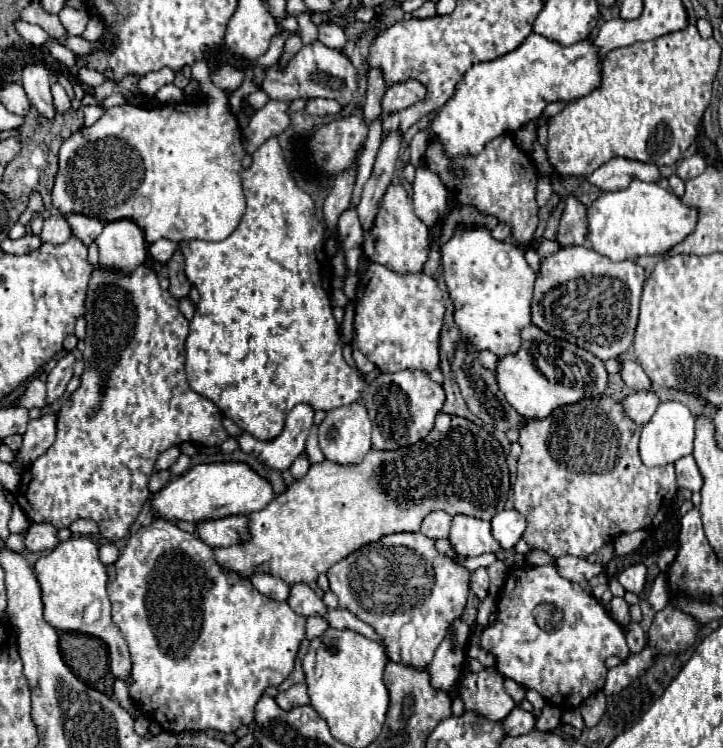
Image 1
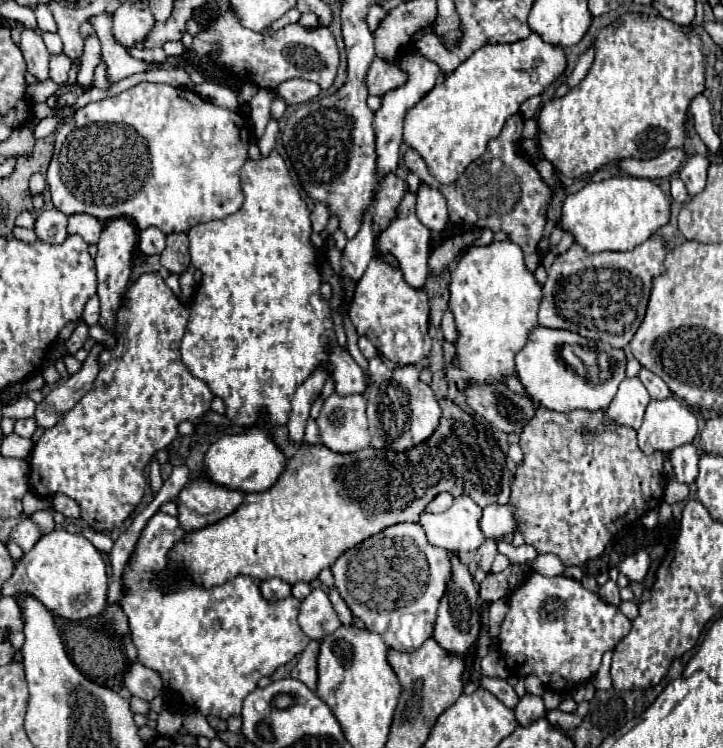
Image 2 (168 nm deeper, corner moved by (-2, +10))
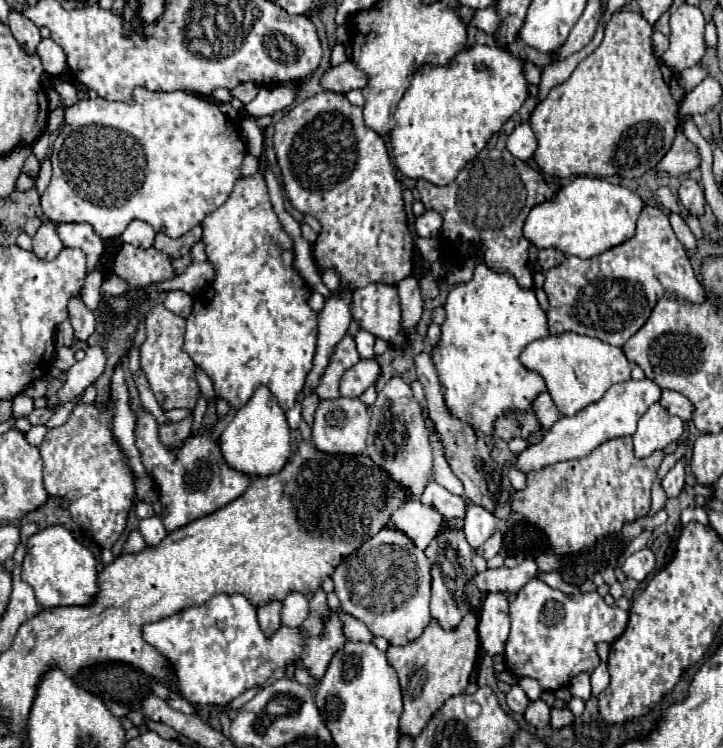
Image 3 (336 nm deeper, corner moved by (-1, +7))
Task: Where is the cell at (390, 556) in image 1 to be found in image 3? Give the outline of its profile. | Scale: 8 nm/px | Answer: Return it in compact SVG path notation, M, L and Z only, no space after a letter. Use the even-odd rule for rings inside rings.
M384 527L378 535L364 541L358 551L336 567L332 581L342 611L362 621L376 637L386 637L392 645L406 645L418 639L430 623L428 557L396 529Z

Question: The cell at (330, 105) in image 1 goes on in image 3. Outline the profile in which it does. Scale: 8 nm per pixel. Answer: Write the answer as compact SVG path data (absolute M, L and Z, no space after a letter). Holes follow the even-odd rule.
M272 85L272 87L262 87L258 91L258 95L244 105L244 111L250 117L264 117L264 115L272 115L276 111L286 109L288 105L294 103L298 89L294 87L284 87L284 85Z

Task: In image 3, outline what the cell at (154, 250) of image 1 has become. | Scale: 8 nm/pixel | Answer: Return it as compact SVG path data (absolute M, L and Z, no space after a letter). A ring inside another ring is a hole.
M132 221L132 223L124 229L124 233L120 235L120 239L122 239L124 243L134 245L134 247L148 249L148 247L152 247L154 235L156 235L156 233L154 233L154 229L152 229L148 223L144 223L144 221Z

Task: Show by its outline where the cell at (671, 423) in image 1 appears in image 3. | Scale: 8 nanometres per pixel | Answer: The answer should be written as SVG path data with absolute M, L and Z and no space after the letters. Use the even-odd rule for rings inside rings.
M654 403L638 421L638 429L632 435L634 453L638 459L652 455L658 449L664 449L668 443L674 443L682 437L684 421L670 415L660 403Z

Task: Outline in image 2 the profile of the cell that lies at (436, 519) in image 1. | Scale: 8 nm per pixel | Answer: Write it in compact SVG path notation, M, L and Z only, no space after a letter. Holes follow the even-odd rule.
M439 494L437 498L433 498L433 500L429 502L427 510L433 512L433 514L437 514L437 512L445 512L451 504L453 504L453 496L451 496L451 494Z

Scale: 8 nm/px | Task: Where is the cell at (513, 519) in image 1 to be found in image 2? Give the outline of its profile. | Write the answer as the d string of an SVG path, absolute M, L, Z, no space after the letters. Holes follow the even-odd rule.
M493 504L483 508L483 518L481 518L481 530L487 538L499 540L507 534L513 534L517 528L515 520L515 506L511 504Z

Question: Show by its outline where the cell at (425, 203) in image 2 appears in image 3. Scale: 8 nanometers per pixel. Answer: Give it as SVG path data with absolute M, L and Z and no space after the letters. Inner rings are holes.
M426 211L422 217L416 219L414 229L418 237L438 237L442 229L442 217L436 211Z

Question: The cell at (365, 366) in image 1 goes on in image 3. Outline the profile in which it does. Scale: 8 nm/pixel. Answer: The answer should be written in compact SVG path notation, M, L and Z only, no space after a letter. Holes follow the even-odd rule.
M360 329L356 335L356 345L358 345L358 353L360 357L374 357L374 335L370 331Z

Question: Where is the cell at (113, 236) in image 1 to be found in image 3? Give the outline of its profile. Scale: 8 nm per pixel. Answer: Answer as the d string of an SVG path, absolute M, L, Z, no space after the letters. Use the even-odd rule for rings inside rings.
M98 345L90 347L86 351L86 357L82 361L76 361L68 369L68 379L62 385L62 389L56 395L48 397L48 407L60 407L66 401L70 401L72 397L80 395L90 383L94 383L102 375L104 365L106 365L106 357L104 357L102 347L98 347Z

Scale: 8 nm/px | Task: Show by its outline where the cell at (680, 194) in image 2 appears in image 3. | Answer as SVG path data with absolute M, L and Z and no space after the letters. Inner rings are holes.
M676 213L670 215L670 223L672 223L672 229L674 229L678 241L686 247L686 251L690 255L694 255L696 253L696 237L694 237L694 233L688 229L688 225L682 221L682 217L676 215Z

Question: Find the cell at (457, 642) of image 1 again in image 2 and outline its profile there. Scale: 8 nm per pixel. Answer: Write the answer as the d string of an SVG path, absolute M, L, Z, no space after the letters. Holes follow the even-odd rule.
M453 554L453 578L449 582L449 590L445 592L441 606L439 606L439 614L437 614L437 624L435 624L435 632L433 638L437 640L437 644L447 650L449 654L455 654L457 658L465 658L467 650L471 648L471 644L477 640L479 636L479 628L481 628L481 614L477 608L477 598L479 598L479 586L473 582L473 576L469 574L469 570L459 562L459 558Z

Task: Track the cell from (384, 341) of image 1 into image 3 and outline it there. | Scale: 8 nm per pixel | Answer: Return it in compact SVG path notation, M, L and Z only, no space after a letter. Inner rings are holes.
M370 283L362 289L356 289L352 293L350 313L362 329L404 351L408 337L400 327L402 313L396 285Z

